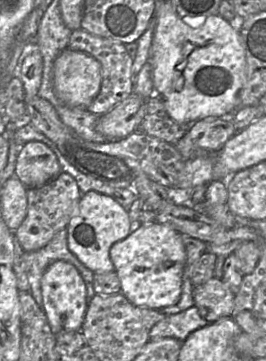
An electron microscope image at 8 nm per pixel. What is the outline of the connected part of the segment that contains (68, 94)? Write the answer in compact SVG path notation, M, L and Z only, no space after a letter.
M67 47L54 61L53 80L61 101L87 108L100 91L101 65L91 55Z

